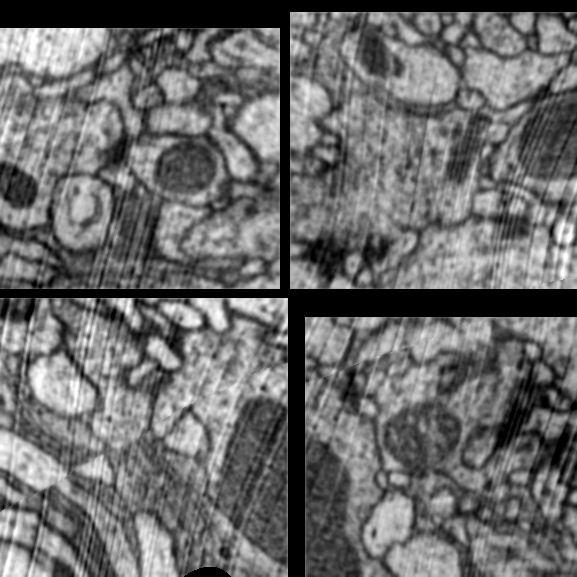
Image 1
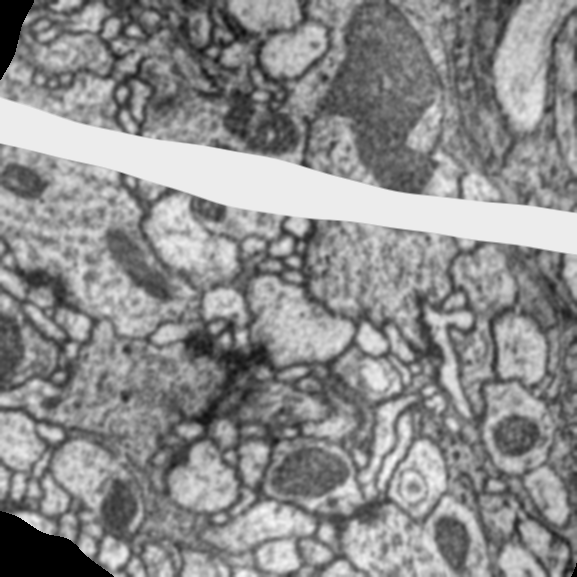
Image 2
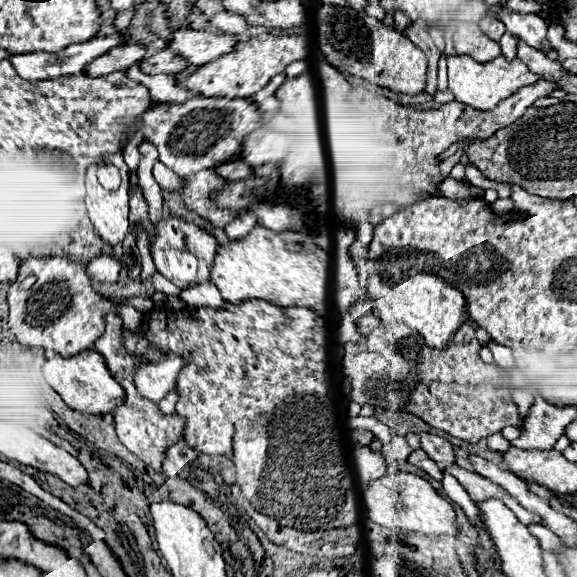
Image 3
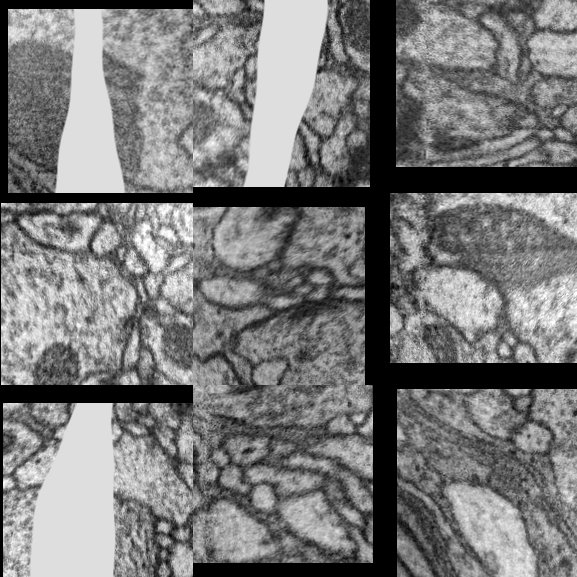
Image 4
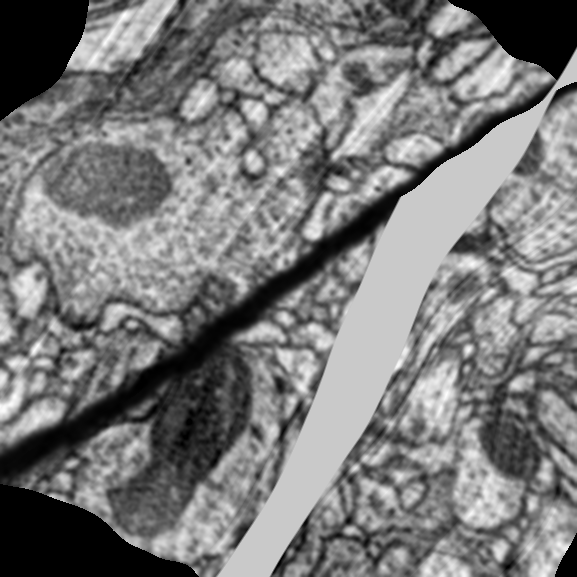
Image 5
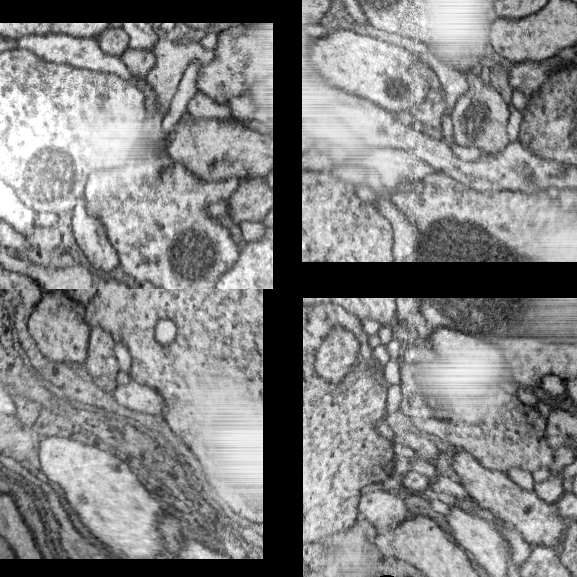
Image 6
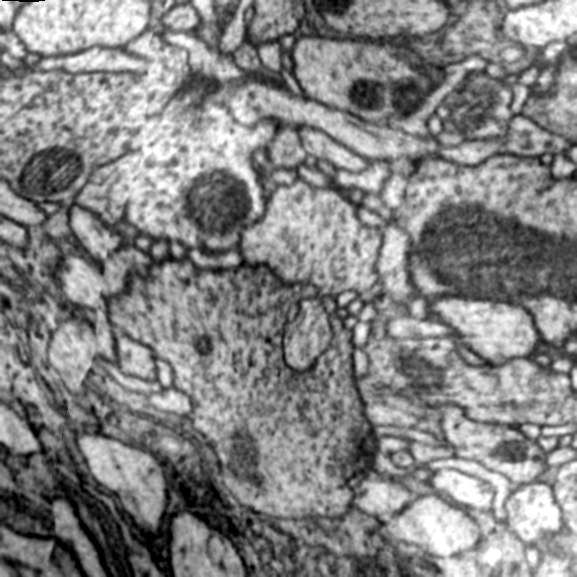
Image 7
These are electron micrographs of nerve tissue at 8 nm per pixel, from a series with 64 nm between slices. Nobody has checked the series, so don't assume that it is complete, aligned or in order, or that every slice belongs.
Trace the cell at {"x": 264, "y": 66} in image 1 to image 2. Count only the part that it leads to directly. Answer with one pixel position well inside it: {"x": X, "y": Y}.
{"x": 199, "y": 566}

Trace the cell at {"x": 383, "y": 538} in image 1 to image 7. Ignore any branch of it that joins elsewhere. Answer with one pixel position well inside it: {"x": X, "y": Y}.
{"x": 382, "y": 499}

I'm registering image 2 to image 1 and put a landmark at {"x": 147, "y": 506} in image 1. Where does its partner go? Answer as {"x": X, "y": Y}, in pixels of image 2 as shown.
{"x": 517, "y": 117}

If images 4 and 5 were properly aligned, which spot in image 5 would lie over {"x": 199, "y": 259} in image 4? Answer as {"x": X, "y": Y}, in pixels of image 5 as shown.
{"x": 414, "y": 119}

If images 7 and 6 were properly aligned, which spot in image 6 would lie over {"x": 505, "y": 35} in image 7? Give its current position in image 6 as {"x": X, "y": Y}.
{"x": 495, "y": 47}

